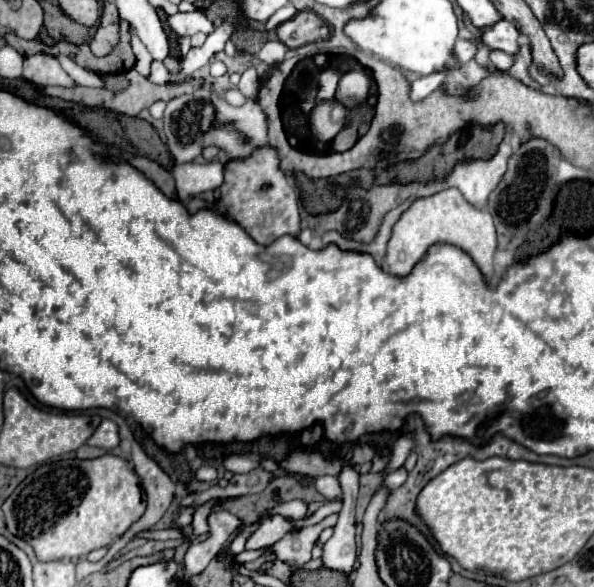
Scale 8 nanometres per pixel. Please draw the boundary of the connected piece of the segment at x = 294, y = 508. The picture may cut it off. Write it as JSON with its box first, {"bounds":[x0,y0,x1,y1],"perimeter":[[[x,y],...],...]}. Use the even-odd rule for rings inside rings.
{"bounds":[271,501,307,519],"perimeter":[[[289,501],[289,503],[285,503],[285,505],[277,507],[277,509],[271,509],[271,515],[273,513],[281,513],[281,515],[285,515],[289,519],[303,519],[303,517],[307,517],[307,503]]]}

